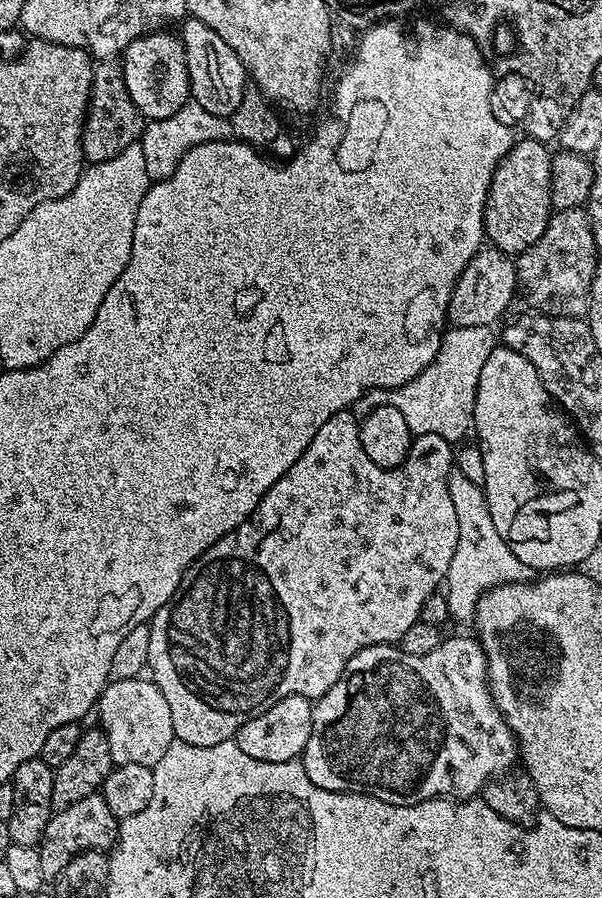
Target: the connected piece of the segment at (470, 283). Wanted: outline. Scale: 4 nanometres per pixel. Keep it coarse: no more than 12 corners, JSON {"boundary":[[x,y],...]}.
{"boundary":[[481,247],[457,278],[451,327],[495,325],[517,295],[516,262]]}

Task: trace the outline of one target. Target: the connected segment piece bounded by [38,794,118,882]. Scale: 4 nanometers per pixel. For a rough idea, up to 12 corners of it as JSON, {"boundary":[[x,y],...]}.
{"boundary":[[103,795],[53,811],[38,845],[55,881],[80,852],[108,850],[118,821]]}

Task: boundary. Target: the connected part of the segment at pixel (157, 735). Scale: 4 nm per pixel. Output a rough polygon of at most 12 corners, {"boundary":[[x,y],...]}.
{"boundary":[[151,679],[113,680],[98,701],[113,765],[152,768],[174,739]]}

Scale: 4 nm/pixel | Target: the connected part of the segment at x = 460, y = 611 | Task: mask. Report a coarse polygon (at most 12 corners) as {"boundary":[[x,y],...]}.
{"boundary":[[448,479],[458,546],[446,577],[448,615],[464,624],[500,584],[530,570],[498,534],[483,487]]}

